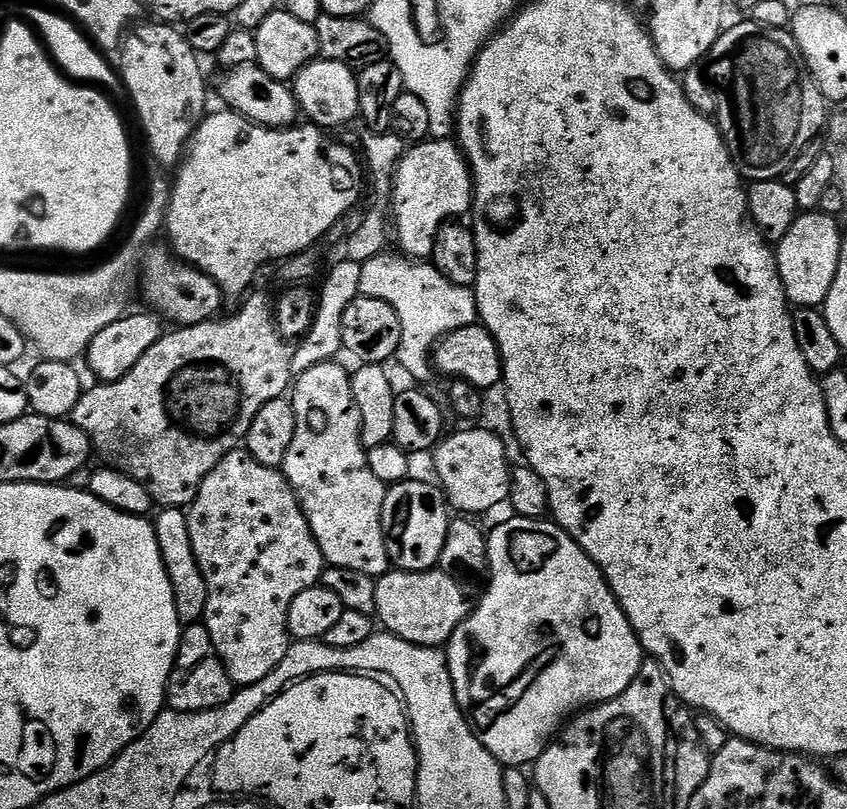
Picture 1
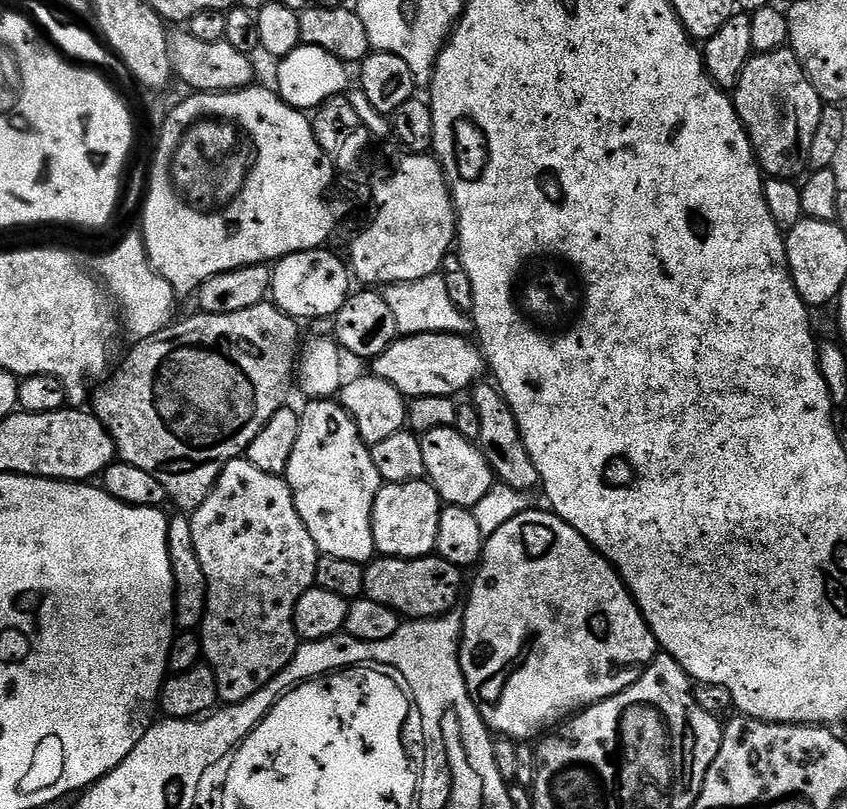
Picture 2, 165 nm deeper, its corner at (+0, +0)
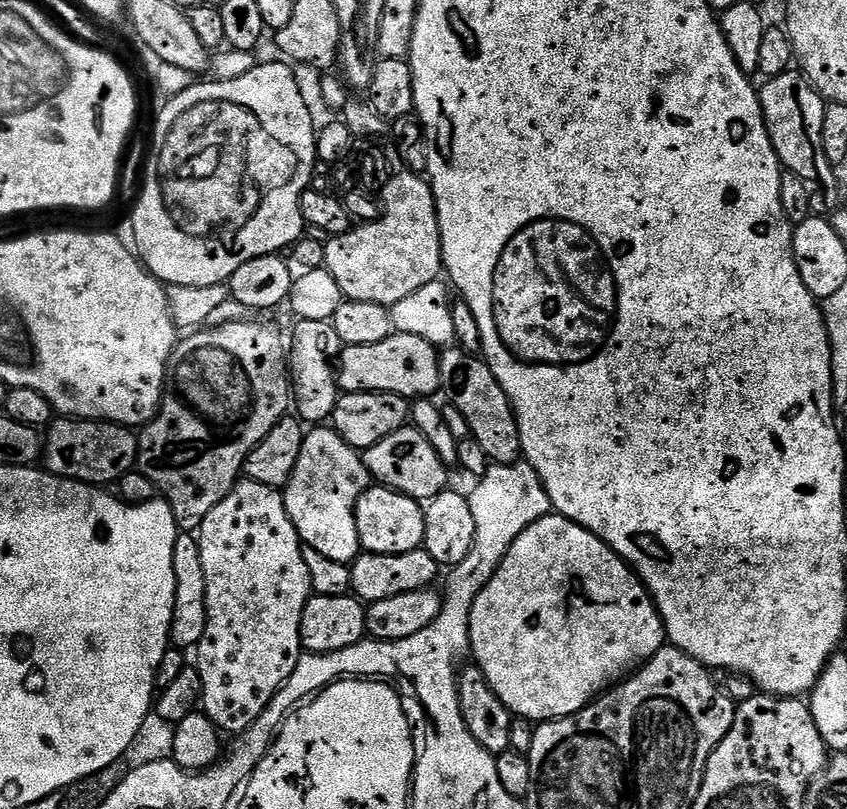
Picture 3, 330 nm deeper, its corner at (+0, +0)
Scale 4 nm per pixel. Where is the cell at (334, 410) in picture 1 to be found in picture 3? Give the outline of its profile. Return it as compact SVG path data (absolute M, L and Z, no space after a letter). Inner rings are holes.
M316 426L305 435L302 454L294 474L284 485L286 514L298 530L304 544L314 546L318 554L326 554L333 562L351 565L362 549L356 525L358 498L370 487L370 473L364 457L351 448L331 426Z

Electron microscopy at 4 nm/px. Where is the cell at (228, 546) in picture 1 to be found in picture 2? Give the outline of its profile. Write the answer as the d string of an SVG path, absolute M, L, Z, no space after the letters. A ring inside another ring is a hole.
M246 458L232 460L224 467L220 477L216 479L215 486L210 490L206 502L202 502L202 506L198 506L195 512L191 513L190 519L194 534L194 550L198 550L198 562L202 562L202 574L206 574L206 586L208 587L204 623L198 629L202 656L214 670L220 691L220 700L225 705L241 704L246 698L250 698L255 692L262 690L262 686L269 684L294 658L298 647L296 627L292 624L294 610L298 598L302 598L302 594L306 594L306 590L310 590L315 585L316 567L322 554L317 550L314 538L310 538L310 530L306 530L306 526L294 506L294 498L287 479L284 476L266 474L266 470L258 470L258 466L254 466Z

